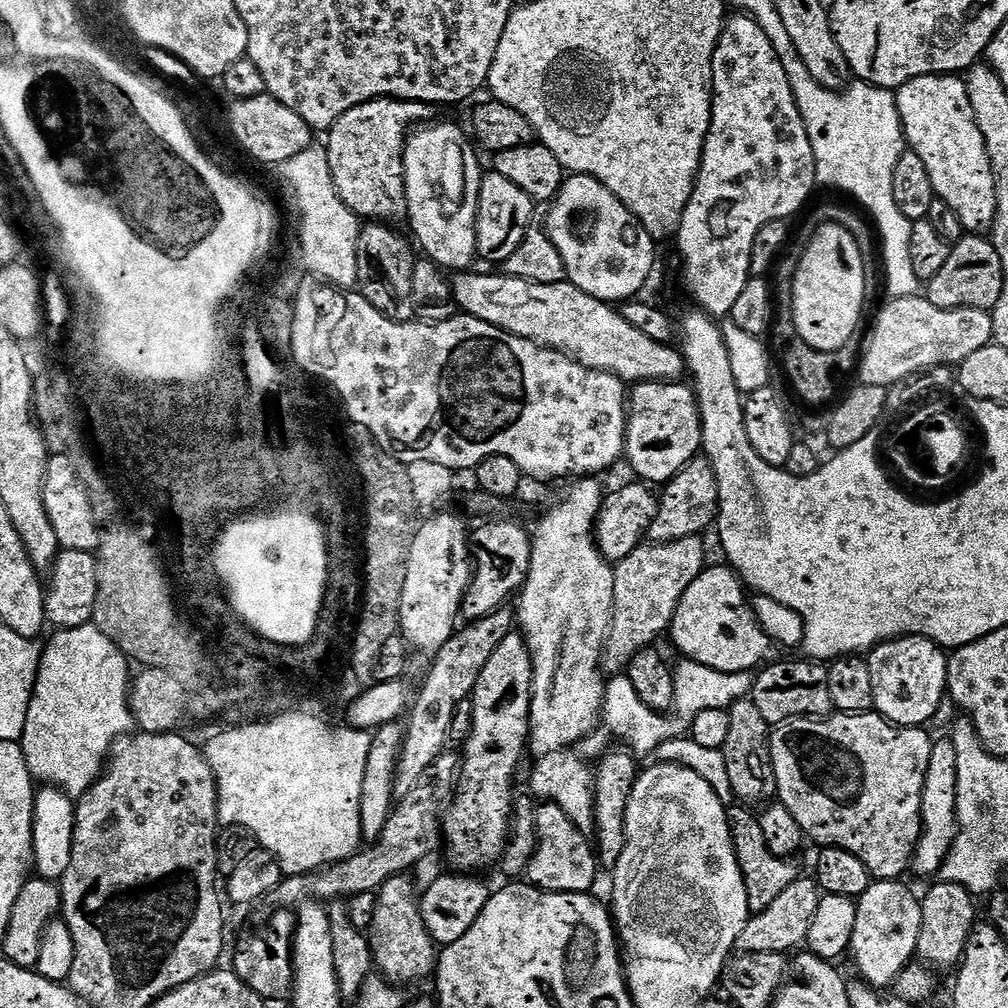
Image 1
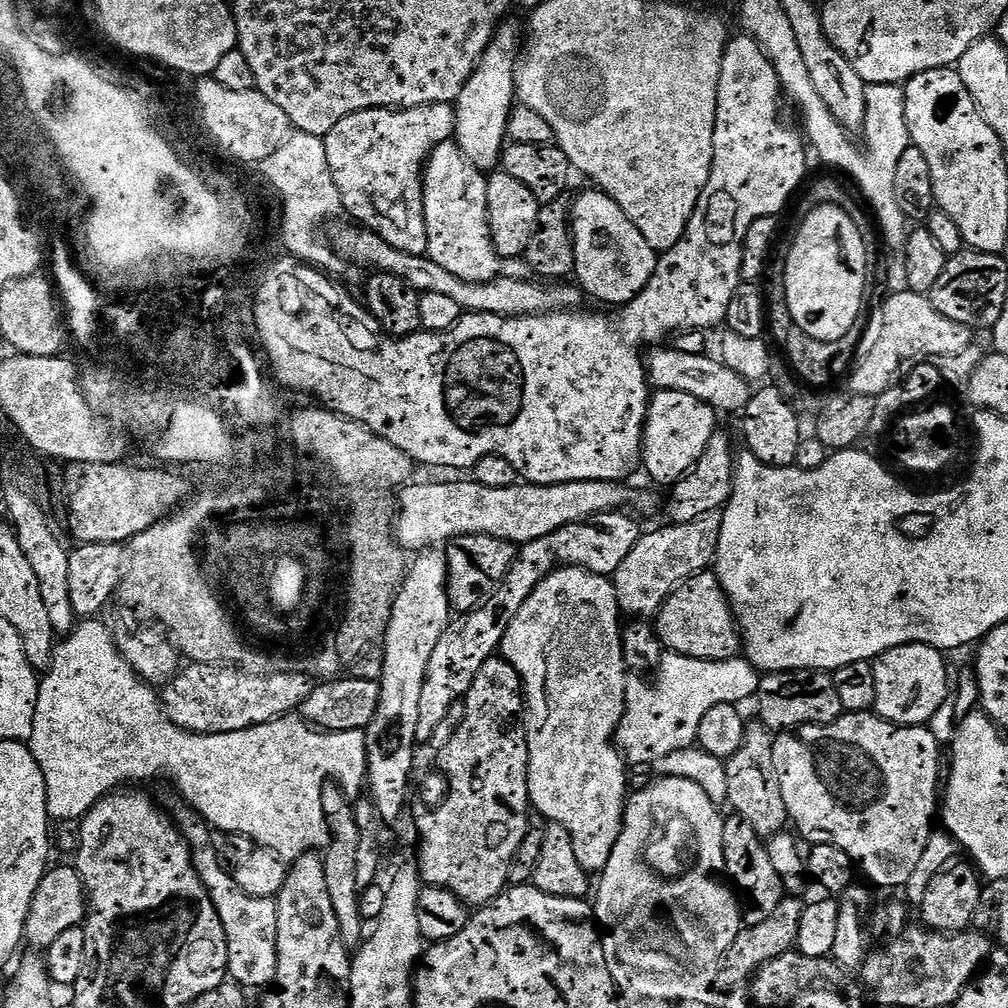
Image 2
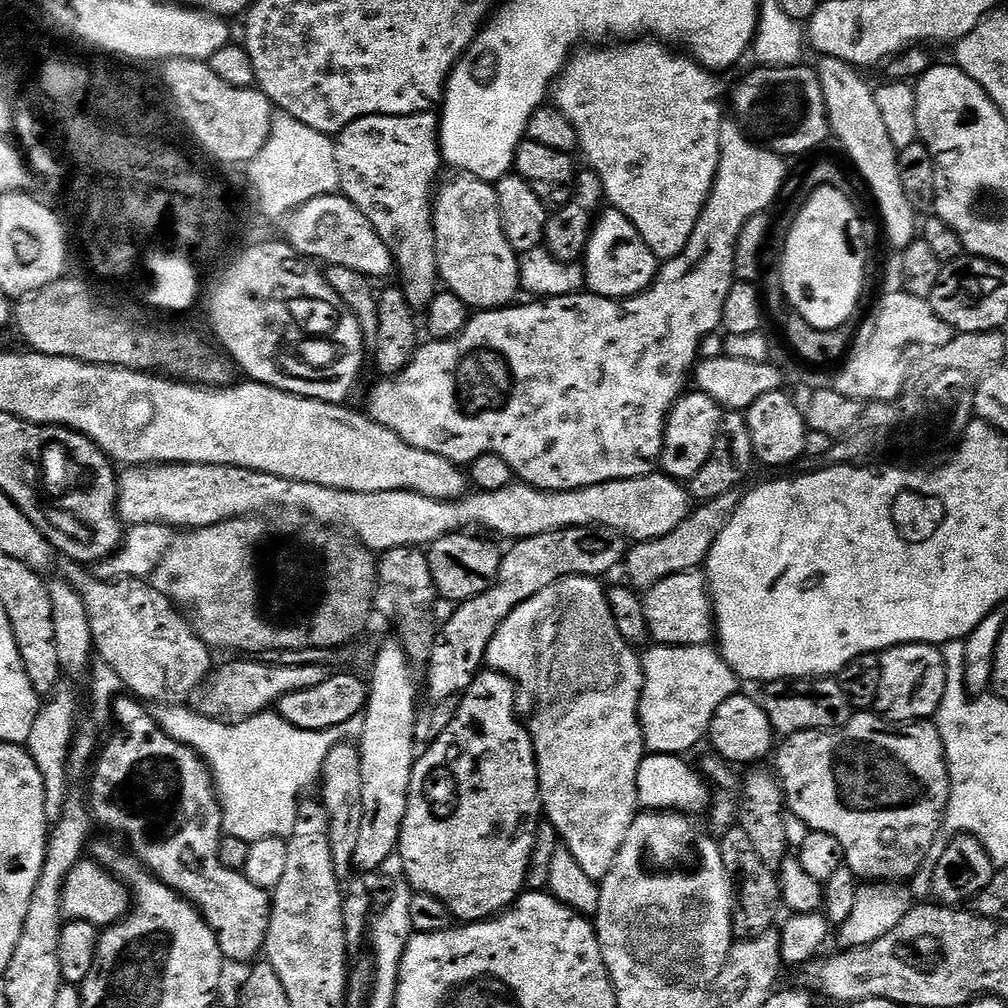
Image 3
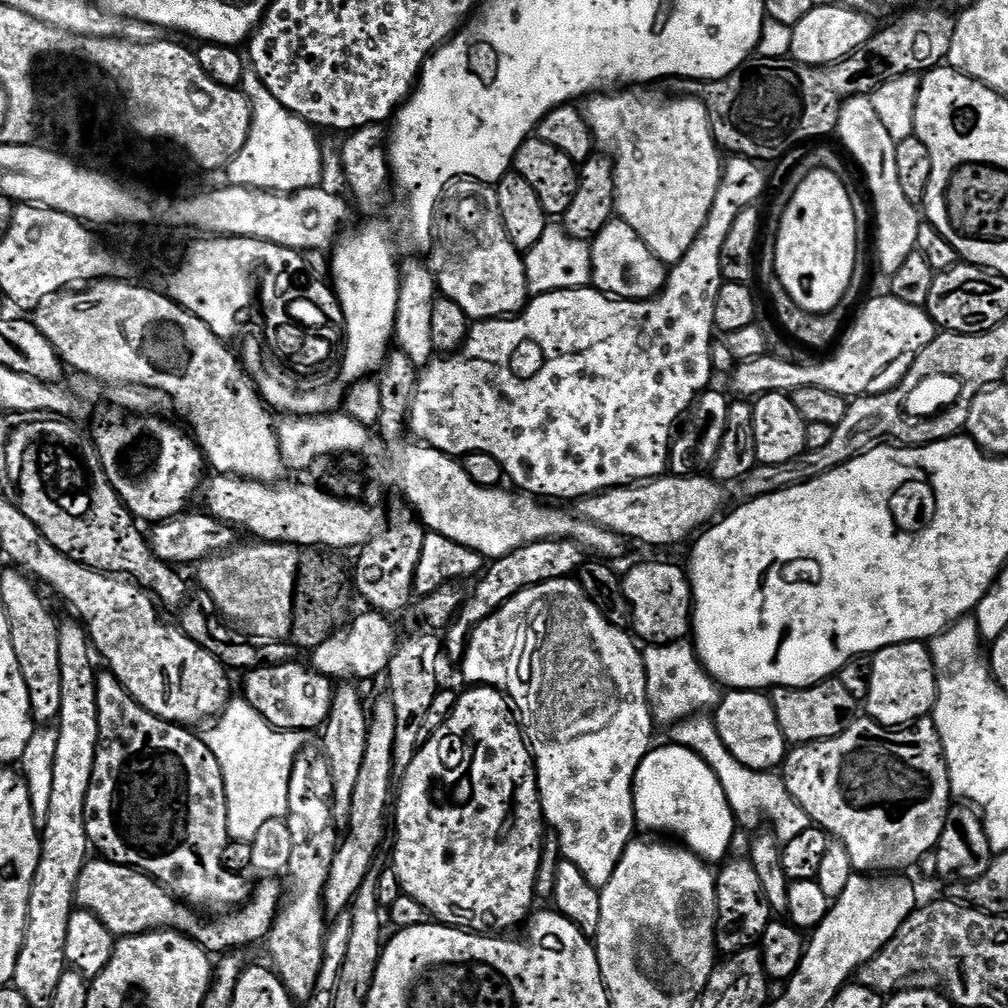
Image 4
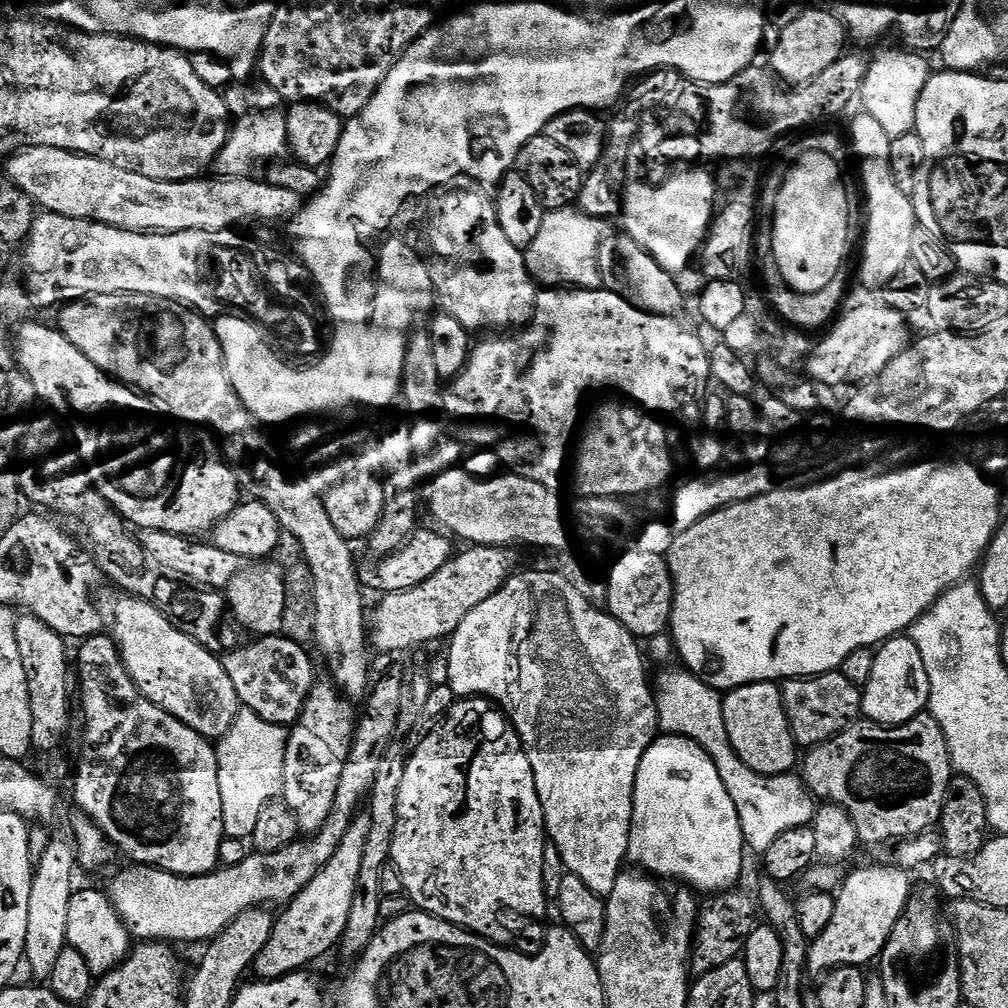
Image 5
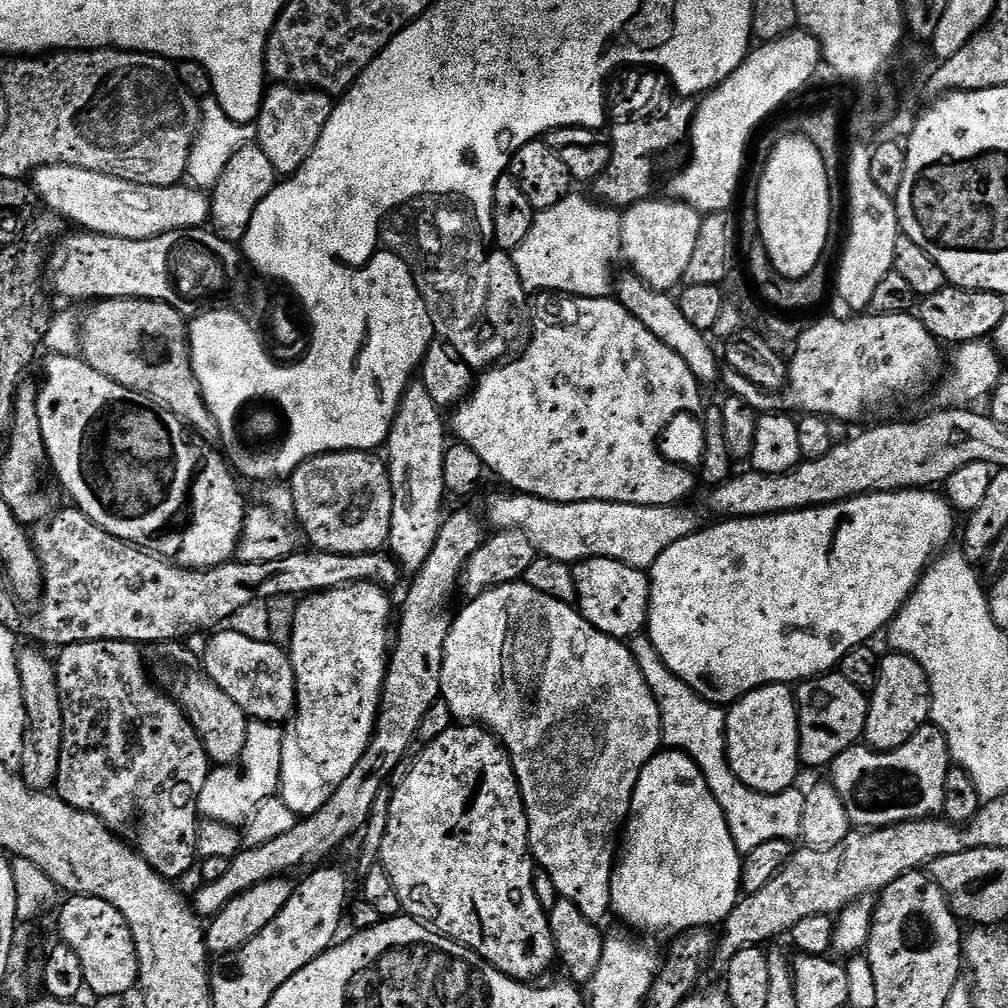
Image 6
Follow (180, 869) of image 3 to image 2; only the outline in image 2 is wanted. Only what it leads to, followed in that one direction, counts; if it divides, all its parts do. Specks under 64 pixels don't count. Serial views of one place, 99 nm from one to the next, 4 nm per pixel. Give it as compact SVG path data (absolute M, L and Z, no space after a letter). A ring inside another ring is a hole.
M199 815L184 816L178 820L184 839L192 849L192 864L202 878L218 918L222 918L222 930L226 934L228 947L228 976L245 990L260 988L268 990L276 984L276 931L278 930L278 910L273 898L248 896L242 886L238 886L235 875L220 863L217 845L212 844L214 832Z

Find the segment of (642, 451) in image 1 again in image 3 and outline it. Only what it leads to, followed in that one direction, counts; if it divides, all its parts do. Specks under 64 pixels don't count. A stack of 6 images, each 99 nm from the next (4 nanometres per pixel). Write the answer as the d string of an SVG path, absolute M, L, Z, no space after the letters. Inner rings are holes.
M688 390L673 404L668 411L668 422L664 426L664 445L660 455L659 467L663 475L673 480L687 482L706 466L714 450L714 438L718 438L722 409L714 398L699 390Z

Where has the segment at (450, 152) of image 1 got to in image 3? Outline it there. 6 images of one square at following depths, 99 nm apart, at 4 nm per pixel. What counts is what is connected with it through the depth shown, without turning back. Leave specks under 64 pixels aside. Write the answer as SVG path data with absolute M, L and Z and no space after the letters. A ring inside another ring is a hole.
M467 174L457 175L457 180L452 180L444 189L437 191L434 196L434 211L432 213L432 225L434 226L434 234L436 235L436 270L439 279L442 281L443 287L447 291L453 292L458 298L462 298L462 302L466 302L469 309L472 310L491 310L494 308L502 308L511 305L517 299L516 292L521 291L520 287L520 262L521 257L510 246L510 242L506 242L504 231L502 230L502 222L500 221L500 211L496 205L496 190L489 181L478 180L475 176Z

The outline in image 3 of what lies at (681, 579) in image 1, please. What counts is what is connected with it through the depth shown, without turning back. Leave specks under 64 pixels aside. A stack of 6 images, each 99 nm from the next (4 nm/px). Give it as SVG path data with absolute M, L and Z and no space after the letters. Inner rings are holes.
M740 488L730 490L726 494L718 494L718 498L703 501L699 506L693 507L686 519L678 526L674 526L674 530L670 530L670 534L633 543L622 561L622 568L628 571L627 583L633 589L647 590L664 576L699 569L707 560L708 549L716 541L720 529L728 523L728 519L740 504L741 495Z

